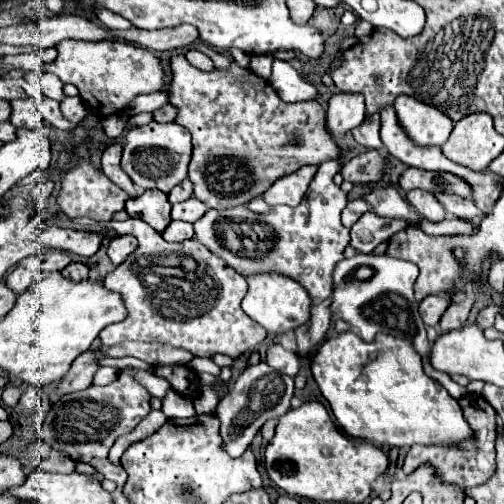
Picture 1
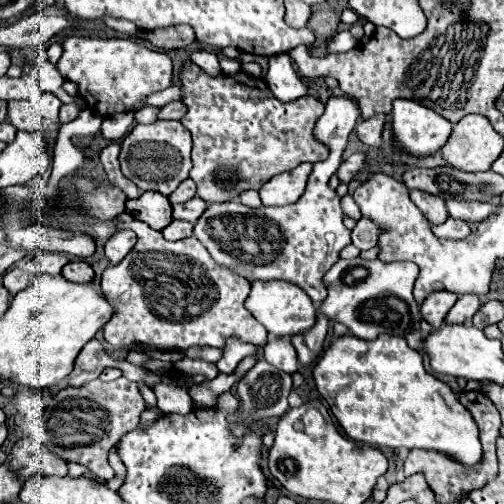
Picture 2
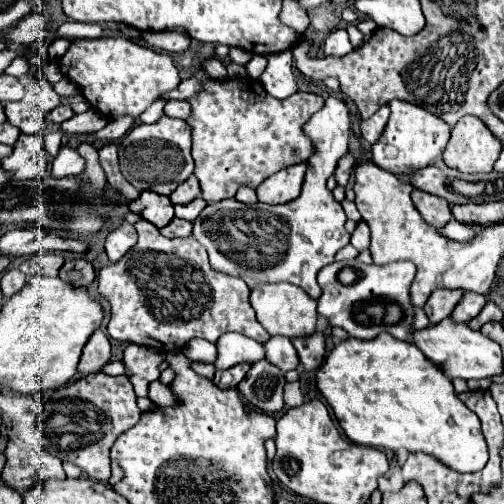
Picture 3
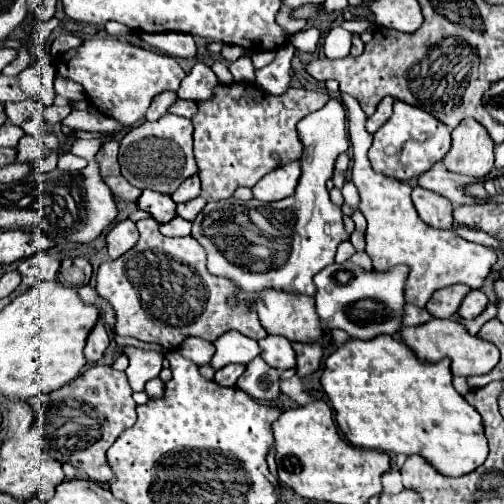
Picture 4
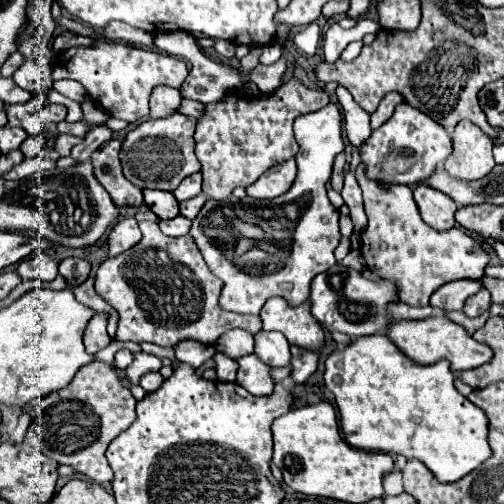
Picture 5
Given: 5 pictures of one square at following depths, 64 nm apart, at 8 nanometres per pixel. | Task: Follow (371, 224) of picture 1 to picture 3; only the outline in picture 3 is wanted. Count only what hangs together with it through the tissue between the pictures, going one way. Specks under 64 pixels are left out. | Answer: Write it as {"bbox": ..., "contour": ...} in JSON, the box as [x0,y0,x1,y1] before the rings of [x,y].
{"bbox":[350,222,370,250],"contour":[[[358,222],[356,230],[352,232],[352,242],[350,242],[356,250],[366,250],[370,246],[370,228],[366,222]]]}

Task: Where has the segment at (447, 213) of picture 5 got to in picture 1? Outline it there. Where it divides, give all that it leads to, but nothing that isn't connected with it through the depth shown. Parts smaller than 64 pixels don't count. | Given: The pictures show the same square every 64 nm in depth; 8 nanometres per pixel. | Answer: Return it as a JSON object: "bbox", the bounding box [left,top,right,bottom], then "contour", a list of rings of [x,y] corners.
{"bbox":[406,190,446,222],"contour":[[[410,190],[406,192],[406,200],[416,208],[416,212],[422,218],[428,218],[430,222],[440,222],[446,216],[444,206],[438,200],[434,200],[434,196],[426,190]]]}

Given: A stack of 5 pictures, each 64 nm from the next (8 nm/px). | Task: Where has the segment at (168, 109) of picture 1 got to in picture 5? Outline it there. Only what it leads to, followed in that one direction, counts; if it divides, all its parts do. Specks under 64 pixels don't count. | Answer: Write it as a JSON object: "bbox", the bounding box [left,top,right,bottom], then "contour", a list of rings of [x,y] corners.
{"bbox":[176,100,204,118],"contour":[[[182,100],[180,106],[176,108],[176,112],[184,114],[184,116],[192,116],[192,118],[200,118],[204,114],[204,104],[196,102],[196,100]]]}

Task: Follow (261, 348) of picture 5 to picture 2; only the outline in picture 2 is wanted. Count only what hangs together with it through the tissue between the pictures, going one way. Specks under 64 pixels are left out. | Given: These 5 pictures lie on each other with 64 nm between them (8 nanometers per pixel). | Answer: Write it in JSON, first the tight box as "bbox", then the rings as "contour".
{"bbox":[264,338,298,374],"contour":[[[270,338],[268,344],[264,346],[264,358],[268,364],[276,366],[282,372],[294,374],[298,370],[298,356],[296,350],[290,342],[282,338]]]}

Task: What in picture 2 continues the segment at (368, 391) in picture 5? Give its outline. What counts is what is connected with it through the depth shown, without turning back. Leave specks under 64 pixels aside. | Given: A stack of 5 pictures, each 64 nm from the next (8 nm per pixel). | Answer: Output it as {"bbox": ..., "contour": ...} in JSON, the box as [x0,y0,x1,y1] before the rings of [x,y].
{"bbox":[314,334,482,466],"contour":[[[352,334],[336,338],[324,354],[314,364],[314,380],[318,392],[330,404],[332,414],[336,416],[342,430],[356,442],[368,442],[390,448],[432,448],[454,456],[466,466],[474,466],[480,462],[482,446],[478,440],[478,428],[466,408],[458,402],[456,394],[438,378],[426,374],[422,366],[422,356],[412,350],[404,338],[396,338],[392,334],[380,334],[376,340],[366,342]]]}

